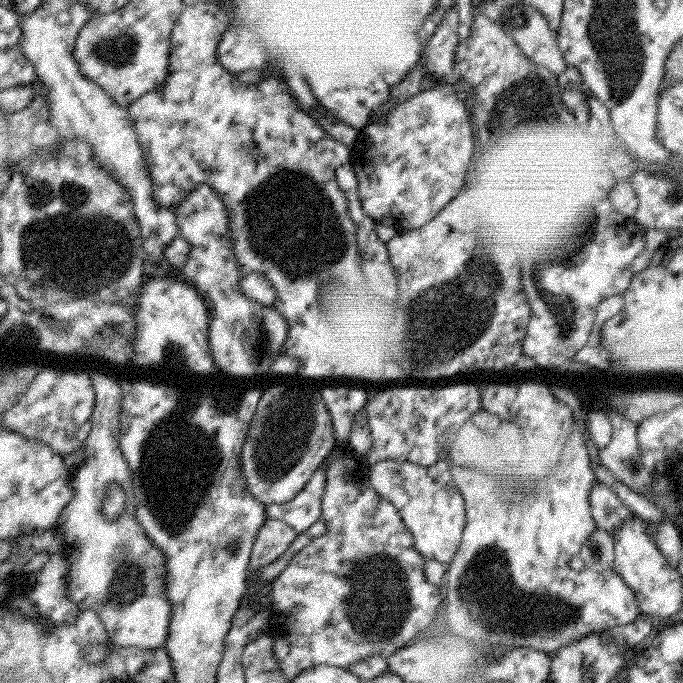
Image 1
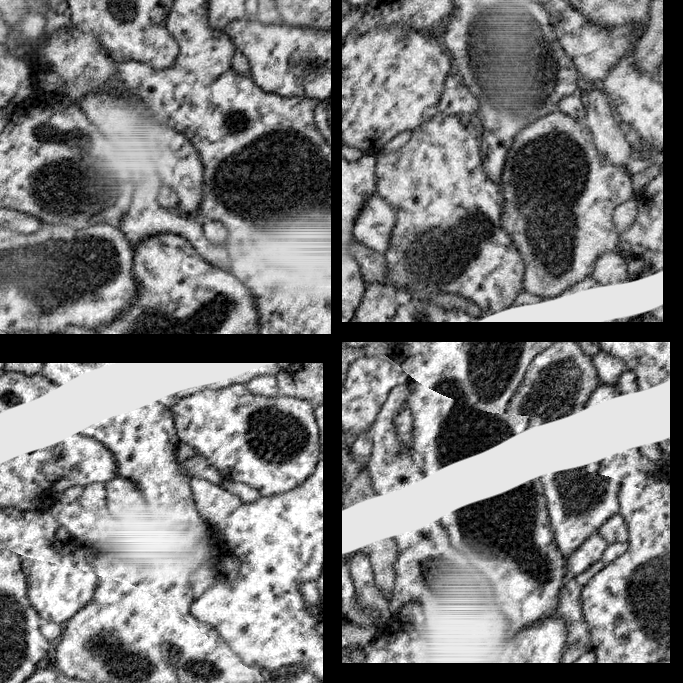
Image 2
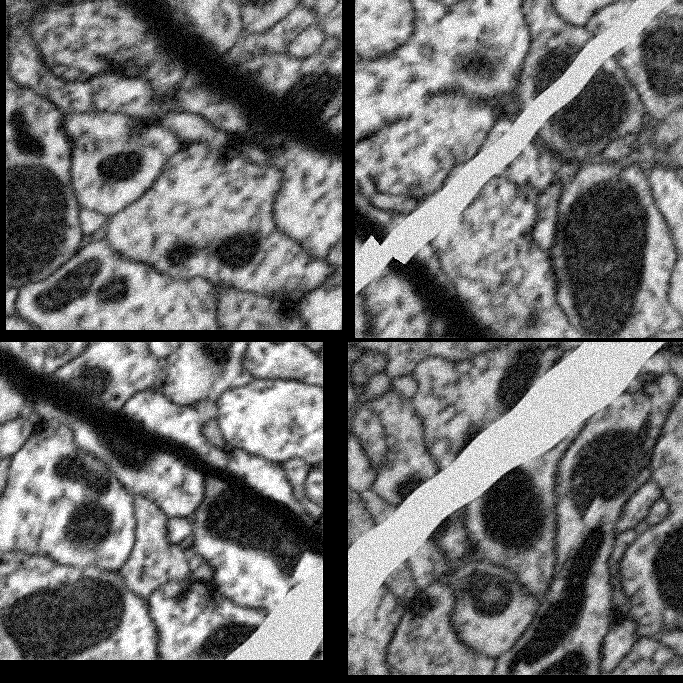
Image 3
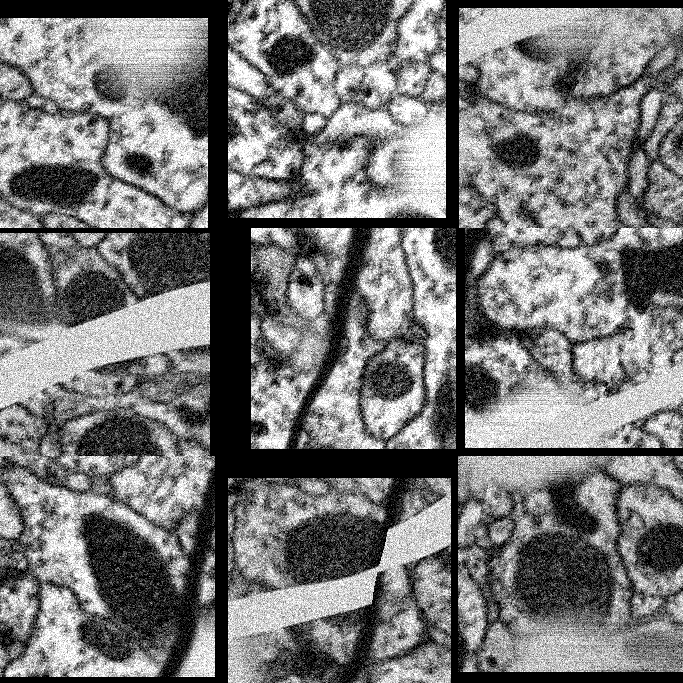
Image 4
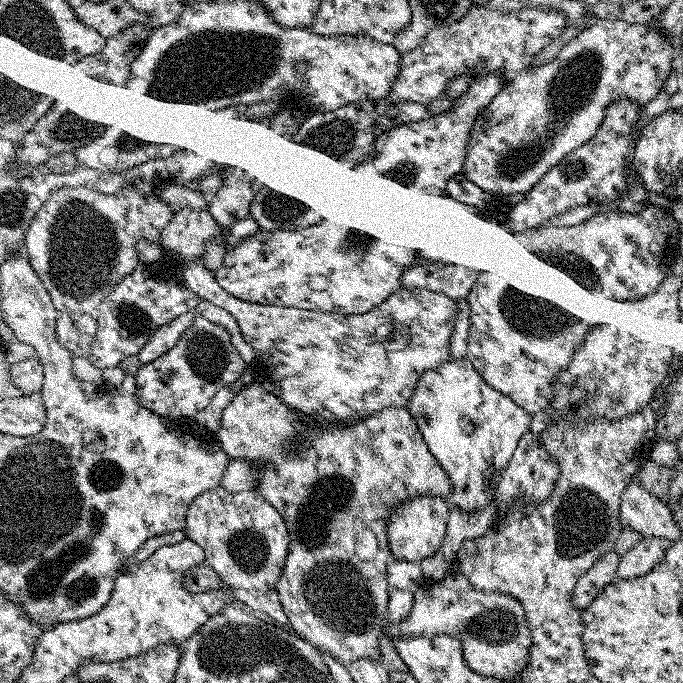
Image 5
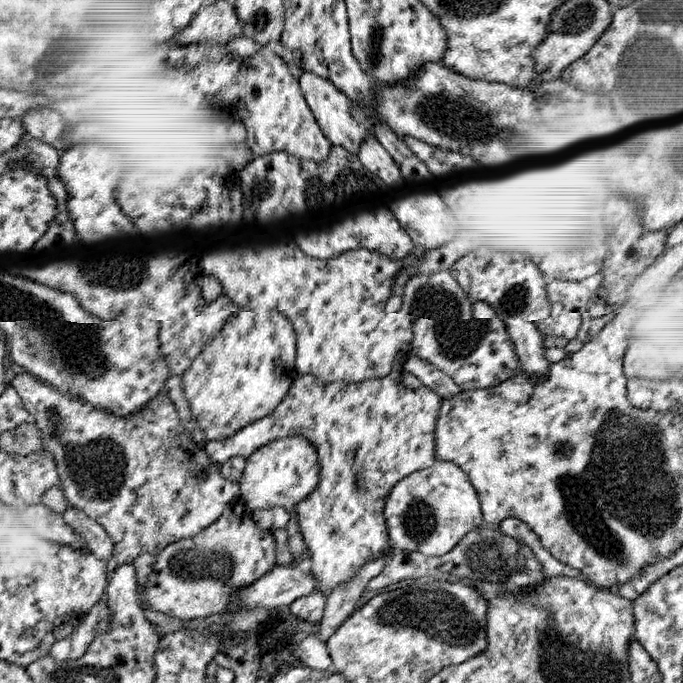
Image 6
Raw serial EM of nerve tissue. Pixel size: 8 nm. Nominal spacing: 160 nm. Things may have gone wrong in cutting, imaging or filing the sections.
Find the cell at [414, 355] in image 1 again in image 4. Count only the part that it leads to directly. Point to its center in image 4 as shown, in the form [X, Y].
[254, 19]

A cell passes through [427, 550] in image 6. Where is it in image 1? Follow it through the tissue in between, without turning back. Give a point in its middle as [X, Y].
[429, 502]

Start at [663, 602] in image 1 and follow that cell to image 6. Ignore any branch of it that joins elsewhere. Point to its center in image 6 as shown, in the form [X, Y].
[602, 485]

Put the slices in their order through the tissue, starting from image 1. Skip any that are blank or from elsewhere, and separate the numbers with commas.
1, 2, 3, 4, 5, 6

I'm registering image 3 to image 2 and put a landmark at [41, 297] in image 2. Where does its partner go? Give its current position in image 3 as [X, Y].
[38, 650]

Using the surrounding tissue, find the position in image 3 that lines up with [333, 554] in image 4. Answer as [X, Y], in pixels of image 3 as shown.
[67, 612]

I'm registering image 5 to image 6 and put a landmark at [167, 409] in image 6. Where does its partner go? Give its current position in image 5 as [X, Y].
[528, 448]

